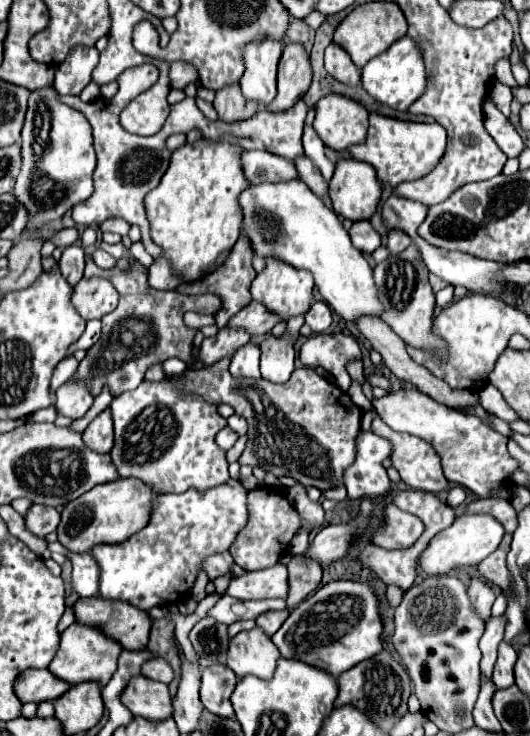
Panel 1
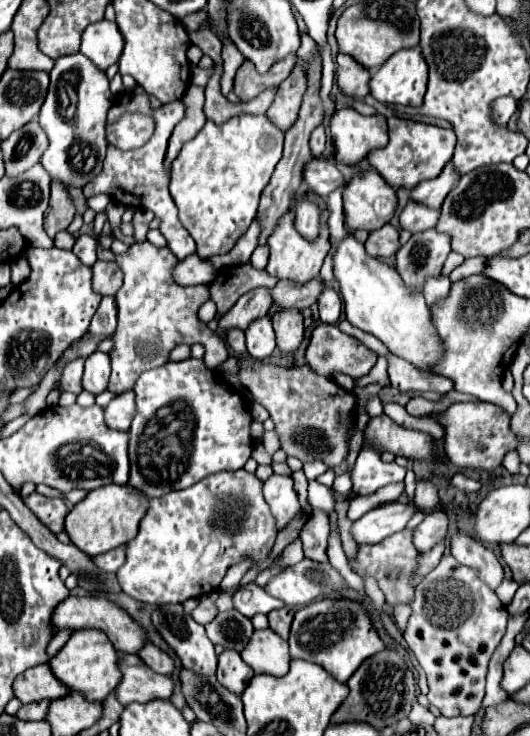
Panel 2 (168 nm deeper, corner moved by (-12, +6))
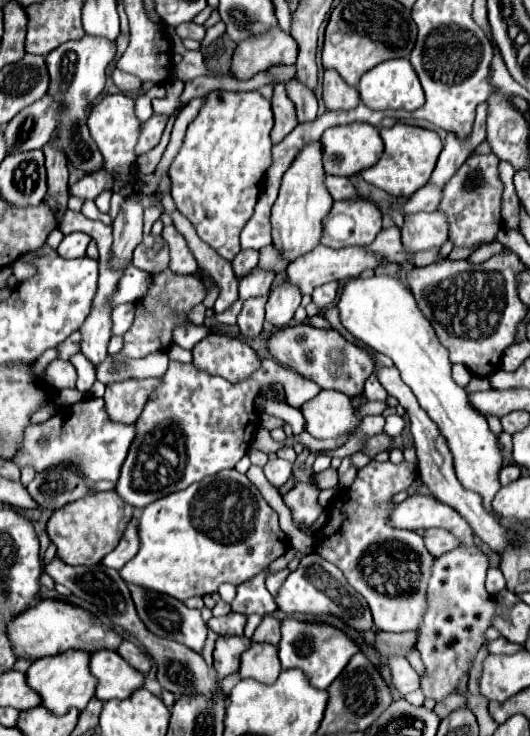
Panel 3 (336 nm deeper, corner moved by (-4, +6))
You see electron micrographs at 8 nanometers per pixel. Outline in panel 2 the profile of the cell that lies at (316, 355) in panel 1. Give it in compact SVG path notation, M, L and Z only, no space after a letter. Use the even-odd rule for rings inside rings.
M318 324L312 330L312 336L310 336L310 342L306 348L308 366L312 366L312 370L316 370L320 374L328 374L328 378L332 378L336 372L340 372L340 374L348 374L350 378L358 380L370 372L370 368L376 364L376 360L378 360L378 356L372 350L368 350L354 336L340 332L336 324Z

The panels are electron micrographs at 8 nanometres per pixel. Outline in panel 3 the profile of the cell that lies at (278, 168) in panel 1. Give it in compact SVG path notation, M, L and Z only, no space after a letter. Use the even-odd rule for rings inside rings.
M326 174L324 176L324 184L326 184L326 190L330 192L330 196L334 200L352 200L358 196L356 188L350 184L348 178L344 176L332 176L332 174Z

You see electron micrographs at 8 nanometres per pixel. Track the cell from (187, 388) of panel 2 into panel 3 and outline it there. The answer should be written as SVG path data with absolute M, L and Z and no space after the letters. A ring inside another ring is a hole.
M262 360L260 368L238 384L230 384L220 376L210 376L194 364L170 362L134 424L136 436L124 460L116 492L134 508L144 508L156 498L184 490L220 470L234 468L246 454L254 430L260 424L254 400L264 386L272 384L288 388L288 404L294 408L302 408L302 404L320 392L316 382L280 366L276 360Z

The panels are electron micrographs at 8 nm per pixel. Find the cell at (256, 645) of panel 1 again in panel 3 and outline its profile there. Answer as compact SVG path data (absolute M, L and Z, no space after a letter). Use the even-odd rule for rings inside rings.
M258 644L252 646L242 654L240 660L240 678L254 678L264 684L276 682L278 674L282 672L278 660L278 648L274 644Z

